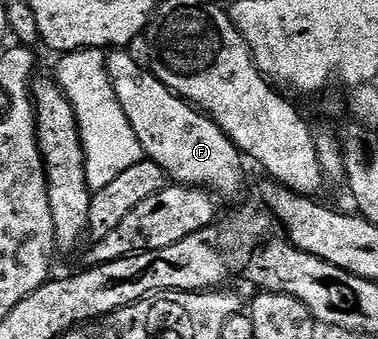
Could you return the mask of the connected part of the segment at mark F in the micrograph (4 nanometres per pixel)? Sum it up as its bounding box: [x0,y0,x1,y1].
[107,47,244,198]

